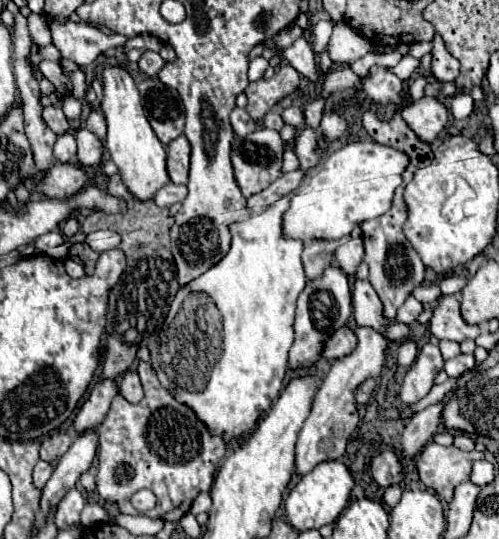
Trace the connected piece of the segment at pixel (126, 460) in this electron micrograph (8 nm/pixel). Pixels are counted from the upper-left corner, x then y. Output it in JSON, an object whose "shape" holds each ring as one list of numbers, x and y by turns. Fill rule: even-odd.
{"shape":[[145,361,137,367,145,397,139,403,127,403,125,397,115,397,111,403,109,413,105,415,103,423,99,425,99,467,97,467,97,491,103,499,113,499,119,503,121,513,125,515,145,515,145,517,157,517,163,521,179,521,189,509,193,499,199,495,199,491,209,493,213,485,213,475,217,469,217,463,221,457,225,457,227,443,221,435,209,433,207,425,199,421,199,417,193,413,191,407,185,403,179,403,157,379,153,367],[137,489,149,489,157,497,157,505,151,511,139,513,131,505,131,495]]}

